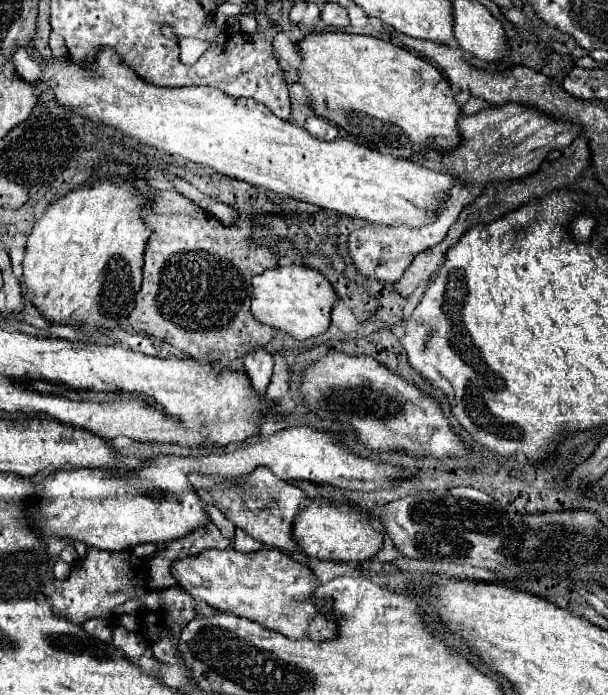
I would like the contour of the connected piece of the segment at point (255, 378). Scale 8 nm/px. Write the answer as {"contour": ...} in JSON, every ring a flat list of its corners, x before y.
{"contour":[[252,348,244,356,246,374,250,376,252,386,260,396,266,394,266,388,268,388,270,376,272,376,272,366,274,366,272,354,266,352,264,348]]}

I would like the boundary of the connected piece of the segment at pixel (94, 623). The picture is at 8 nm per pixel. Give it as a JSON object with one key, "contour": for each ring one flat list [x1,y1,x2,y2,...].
{"contour":[[92,618,92,620,84,622,82,628,88,630,88,634,96,636,98,640,104,640,104,642,110,642,110,640,112,640,112,628,110,628,110,624,108,624,106,620,102,620,102,618]]}

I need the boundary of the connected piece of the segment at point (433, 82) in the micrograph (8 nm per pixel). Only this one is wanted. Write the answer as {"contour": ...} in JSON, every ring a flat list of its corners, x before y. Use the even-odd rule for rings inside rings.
{"contour":[[312,32,298,46,304,58,300,68,300,84,306,86,312,94,314,112,326,120,332,120,340,130,348,132,350,136,346,138,370,146,388,144,402,148,410,144,424,150,438,148,438,152,450,152,460,144,462,138,458,132,458,118,462,116,462,108,456,104,450,84,424,58,418,58,404,48,372,36,356,36,344,32]]}

